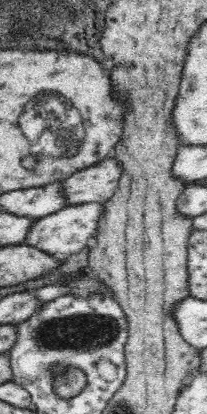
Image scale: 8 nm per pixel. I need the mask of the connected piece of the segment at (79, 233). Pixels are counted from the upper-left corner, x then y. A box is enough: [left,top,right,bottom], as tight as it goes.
[22,203,103,257]

